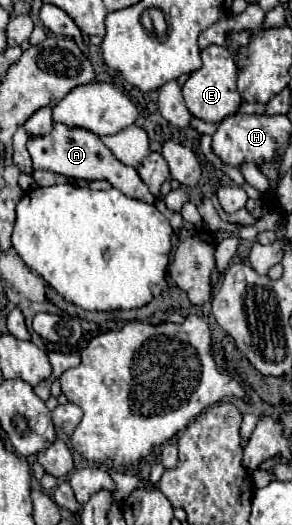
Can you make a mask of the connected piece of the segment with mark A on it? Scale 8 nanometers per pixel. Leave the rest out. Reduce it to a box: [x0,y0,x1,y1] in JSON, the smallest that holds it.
[27,124,155,204]

